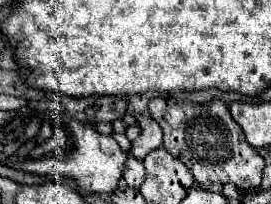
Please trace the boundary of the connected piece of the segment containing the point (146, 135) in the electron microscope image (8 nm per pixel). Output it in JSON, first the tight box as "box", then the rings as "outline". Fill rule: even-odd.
{"box":[131,114,163,160],"outline":[[[135,114],[137,126],[141,128],[141,134],[131,142],[133,156],[143,160],[151,150],[157,150],[163,146],[163,132],[161,126],[147,114]]]}

